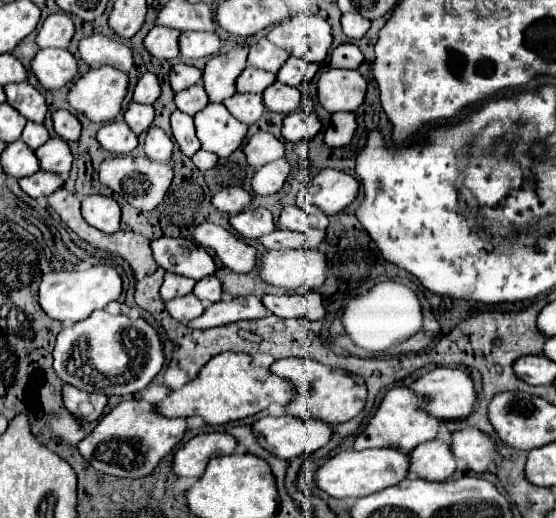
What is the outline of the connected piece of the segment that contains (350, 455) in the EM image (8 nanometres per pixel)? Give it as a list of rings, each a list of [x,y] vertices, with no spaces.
[[[369,448],[369,450],[349,450],[339,452],[333,458],[329,458],[323,466],[319,466],[313,474],[313,482],[319,490],[325,494],[339,498],[339,500],[357,500],[361,496],[369,496],[381,488],[395,486],[407,476],[409,458],[397,450],[391,448]]]

